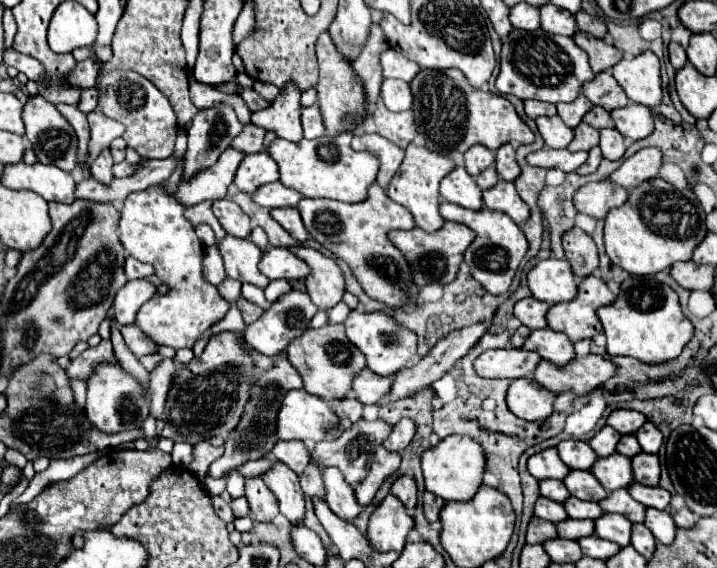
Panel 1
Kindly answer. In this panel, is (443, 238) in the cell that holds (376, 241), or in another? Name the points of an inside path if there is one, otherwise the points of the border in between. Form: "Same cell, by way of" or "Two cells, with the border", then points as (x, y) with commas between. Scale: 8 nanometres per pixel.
Two cells, with the border (415, 226), (410, 230), (393, 230), (388, 233), (388, 239), (394, 244), (395, 248), (402, 252), (402, 255), (405, 255), (406, 261), (411, 267)

